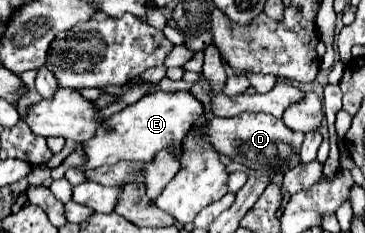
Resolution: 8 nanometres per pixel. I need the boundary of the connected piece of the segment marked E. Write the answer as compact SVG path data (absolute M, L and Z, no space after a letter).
M190 92L148 94L148 96L140 98L136 104L124 108L122 112L106 118L106 122L110 122L110 126L114 126L114 130L110 130L110 134L94 134L94 138L90 138L90 142L86 142L86 146L82 146L84 156L86 156L86 162L82 168L92 170L92 168L102 166L102 162L116 164L118 146L126 146L126 150L130 152L130 158L134 162L150 162L160 152L160 148L168 148L168 146L178 148L182 138L194 124L194 118L198 118L202 114L204 114L202 104Z

